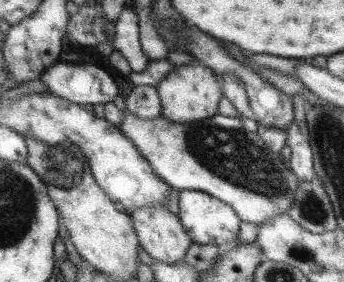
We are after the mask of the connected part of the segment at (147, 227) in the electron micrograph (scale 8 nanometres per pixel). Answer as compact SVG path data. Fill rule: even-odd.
M146 206L129 215L141 249L155 263L173 265L185 259L185 253L193 240L166 206Z

